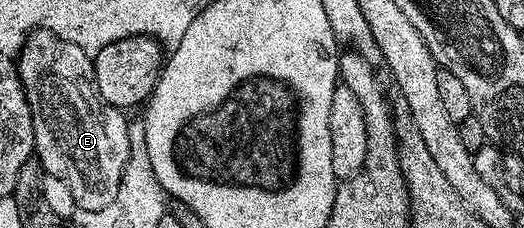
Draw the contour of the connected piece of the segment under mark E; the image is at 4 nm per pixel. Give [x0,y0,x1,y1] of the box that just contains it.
[16,28,130,212]

